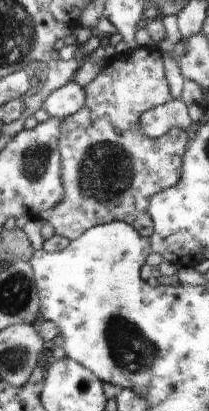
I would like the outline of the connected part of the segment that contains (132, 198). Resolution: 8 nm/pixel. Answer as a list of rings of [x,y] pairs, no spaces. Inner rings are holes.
[[[139,46],[134,50],[129,50],[119,55],[111,54],[108,63],[103,67],[102,72],[84,87],[83,90],[85,91],[86,96],[84,107],[60,122],[59,154],[61,158],[61,180],[62,188],[64,188],[64,197],[54,206],[54,208],[48,210],[48,213],[44,217],[44,222],[48,222],[48,224],[54,228],[54,234],[56,236],[62,236],[62,238],[65,238],[68,241],[75,240],[80,234],[84,234],[86,230],[89,230],[94,226],[113,221],[127,223],[132,226],[140,236],[149,239],[153,232],[153,225],[150,216],[147,214],[147,200],[150,200],[152,196],[155,196],[156,192],[164,191],[172,186],[176,186],[176,184],[180,182],[182,175],[182,158],[184,157],[187,145],[187,133],[186,130],[182,130],[182,128],[172,128],[172,130],[168,130],[161,138],[150,138],[150,136],[146,136],[146,134],[142,132],[142,126],[140,126],[140,118],[144,112],[164,105],[167,101],[172,100],[170,86],[165,76],[162,52],[160,52],[156,46]]]

